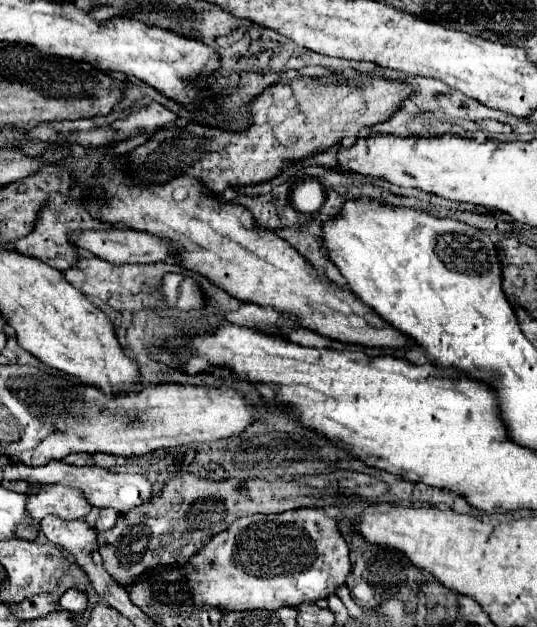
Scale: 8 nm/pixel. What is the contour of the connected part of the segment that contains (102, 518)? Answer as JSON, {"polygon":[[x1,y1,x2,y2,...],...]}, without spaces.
{"polygon":[[101,510,101,514,99,514,99,520,97,520,97,530,101,532,101,530,111,530,113,526,115,526,115,522,117,522,117,518,119,518,119,514,115,512,115,510]]}

